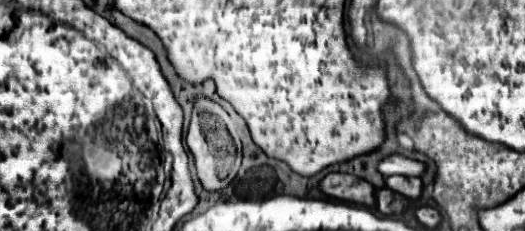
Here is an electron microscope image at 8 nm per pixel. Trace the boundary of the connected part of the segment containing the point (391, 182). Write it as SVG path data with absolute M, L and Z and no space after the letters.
M392 175L386 177L386 187L404 195L406 199L418 199L422 193L422 181L420 177L402 177L402 175Z

